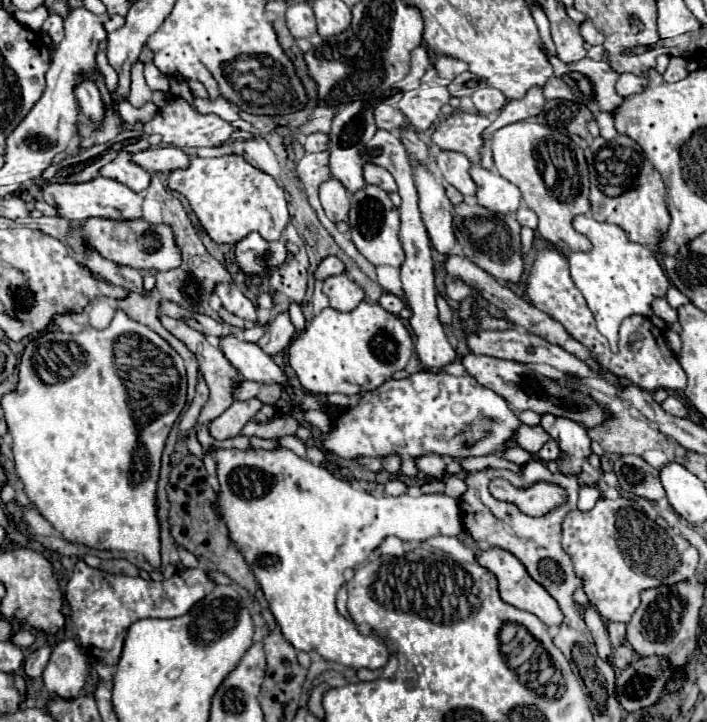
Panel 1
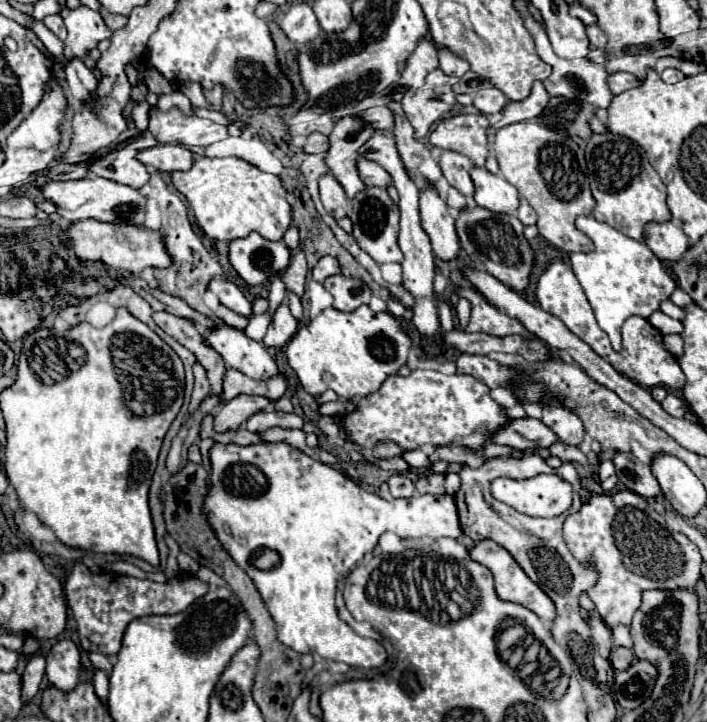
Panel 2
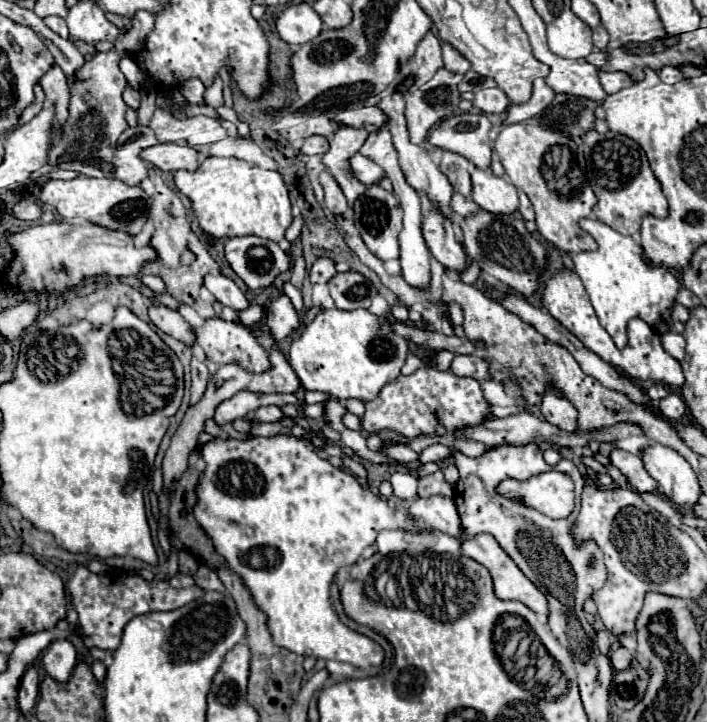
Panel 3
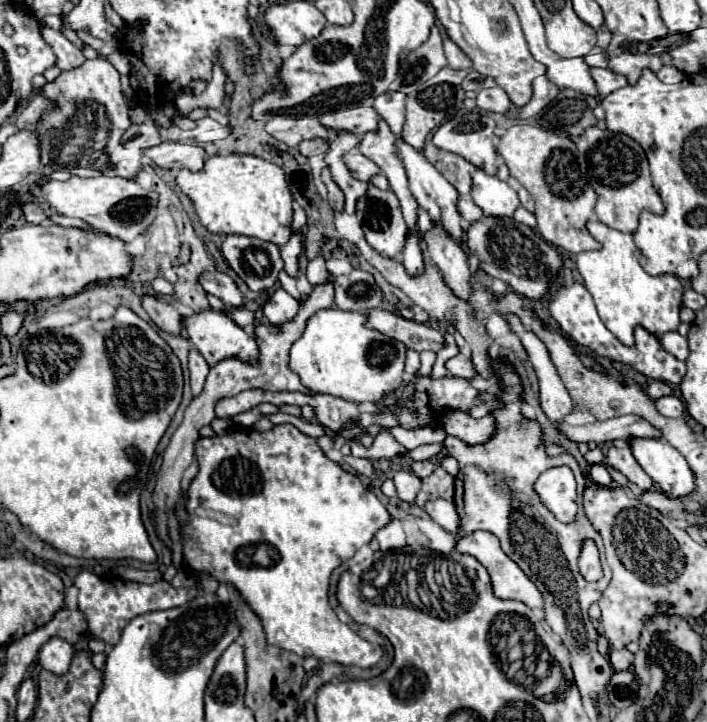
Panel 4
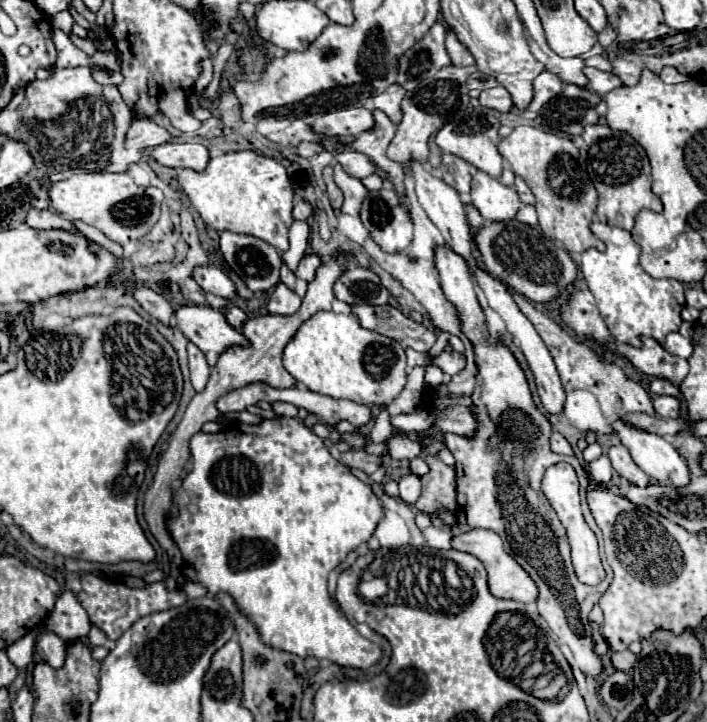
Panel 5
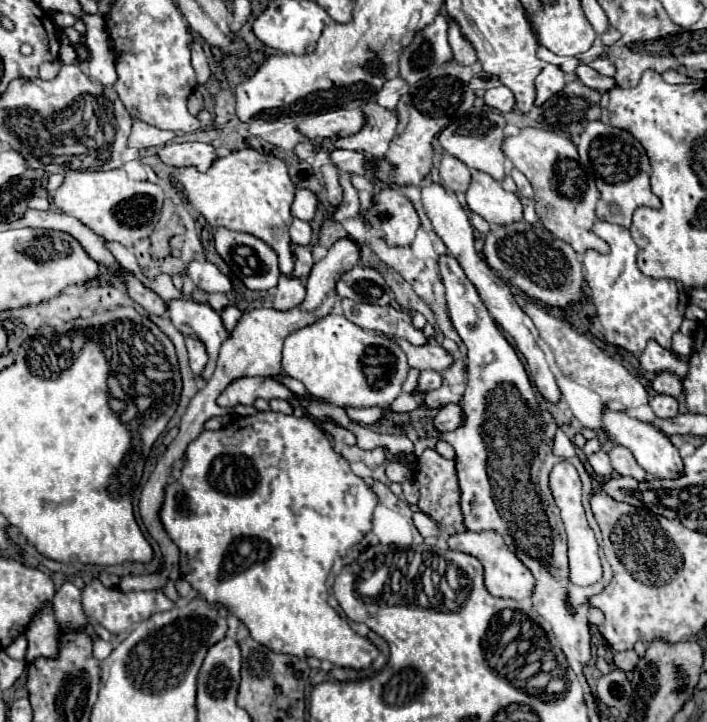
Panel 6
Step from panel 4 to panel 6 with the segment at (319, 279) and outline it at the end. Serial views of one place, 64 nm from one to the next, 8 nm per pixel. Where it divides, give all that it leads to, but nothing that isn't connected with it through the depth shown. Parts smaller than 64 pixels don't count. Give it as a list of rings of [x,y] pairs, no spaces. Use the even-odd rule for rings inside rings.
[[[292,246],[292,252],[296,254],[296,262],[294,262],[294,276],[296,278],[306,278],[314,266],[314,258],[310,254],[308,246]]]

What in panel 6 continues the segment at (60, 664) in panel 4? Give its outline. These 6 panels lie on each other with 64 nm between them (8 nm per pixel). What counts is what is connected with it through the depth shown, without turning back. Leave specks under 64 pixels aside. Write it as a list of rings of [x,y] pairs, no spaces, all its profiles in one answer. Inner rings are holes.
[[[44,606],[38,616],[32,618],[26,630],[28,636],[28,654],[26,660],[32,662],[36,658],[58,658],[58,628],[52,616],[52,608]]]

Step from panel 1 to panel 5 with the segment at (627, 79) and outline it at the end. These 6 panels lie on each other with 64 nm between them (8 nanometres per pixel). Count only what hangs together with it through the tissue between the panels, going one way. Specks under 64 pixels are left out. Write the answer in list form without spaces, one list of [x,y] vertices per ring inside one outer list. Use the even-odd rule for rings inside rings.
[[[584,68],[584,74],[590,80],[590,90],[600,94],[600,96],[622,86],[622,80],[612,72],[602,72],[602,70],[596,70],[596,68]]]

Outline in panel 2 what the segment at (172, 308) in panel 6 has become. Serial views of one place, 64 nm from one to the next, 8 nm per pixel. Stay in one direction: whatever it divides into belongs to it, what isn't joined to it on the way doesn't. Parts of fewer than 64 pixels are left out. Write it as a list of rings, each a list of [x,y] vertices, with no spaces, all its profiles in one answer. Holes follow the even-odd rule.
[[[220,324],[210,330],[206,342],[220,352],[230,368],[236,368],[254,380],[268,380],[278,374],[278,366],[268,350],[262,348],[260,342],[250,340],[242,330]]]

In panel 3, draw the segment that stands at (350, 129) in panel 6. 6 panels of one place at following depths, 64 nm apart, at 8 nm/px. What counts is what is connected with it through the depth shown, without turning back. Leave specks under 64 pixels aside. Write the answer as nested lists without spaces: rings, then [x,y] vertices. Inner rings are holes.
[[[377,106],[345,108],[338,111],[332,120],[340,124],[352,124],[352,128],[368,128],[368,132],[376,132],[388,122],[386,114]]]

